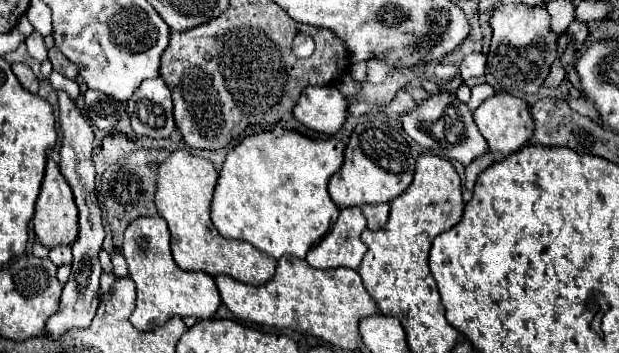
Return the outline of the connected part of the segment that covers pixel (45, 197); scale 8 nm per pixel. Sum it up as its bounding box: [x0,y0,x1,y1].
[32,159,78,249]

